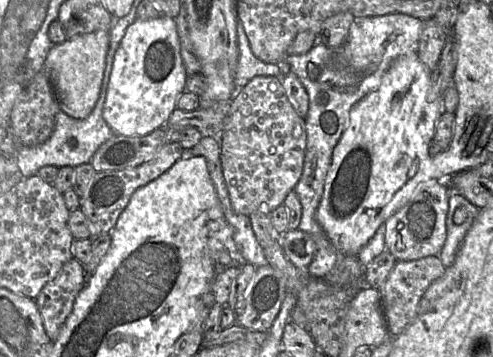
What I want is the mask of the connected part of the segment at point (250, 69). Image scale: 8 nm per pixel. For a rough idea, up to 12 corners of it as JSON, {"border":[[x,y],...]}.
{"border":[[237,20],[239,59],[234,73],[237,89],[257,76],[282,78],[282,64],[254,55],[244,26]]}

